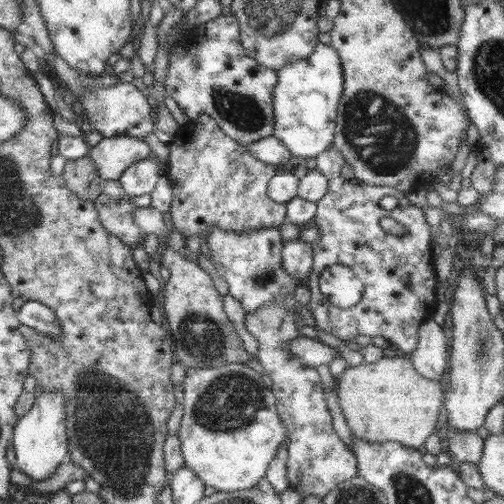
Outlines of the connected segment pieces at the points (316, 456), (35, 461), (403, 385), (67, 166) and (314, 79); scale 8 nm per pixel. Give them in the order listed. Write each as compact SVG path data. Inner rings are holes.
M305 283L296 286L291 294L273 304L259 306L253 314L245 314L245 330L258 342L255 358L271 379L272 394L276 397L276 408L281 423L287 430L286 478L289 488L300 497L315 496L322 499L337 484L358 476L357 463L352 453L331 427L331 416L327 410L321 381L315 368L301 364L299 359L287 352L287 343L301 336L298 329L303 326L297 314L297 303L303 305L310 299L310 290Z
M42 392L31 410L27 411L15 426L12 444L15 450L13 466L35 482L47 480L71 456L69 429L67 429L67 407L65 407L67 402L65 394Z
M398 353L395 357L382 356L374 363L362 362L358 366L346 367L338 376L337 402L351 434L363 441L382 443L396 442L417 449L441 423L443 416L444 387L439 382L423 377L412 367L407 356Z
M90 156L66 159L60 177L72 192L85 200L95 201L102 194L99 167Z
M315 43L313 51L301 59L277 71L277 82L273 86L273 137L277 138L291 152L292 157L306 160L318 156L332 147L337 102L343 92L343 71L339 55L331 45Z

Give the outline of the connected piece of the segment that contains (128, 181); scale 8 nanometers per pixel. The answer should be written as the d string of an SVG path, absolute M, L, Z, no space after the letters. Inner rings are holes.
M144 159L132 164L122 175L119 183L129 197L152 195L162 177L161 167L155 160Z

